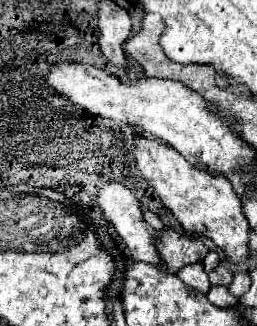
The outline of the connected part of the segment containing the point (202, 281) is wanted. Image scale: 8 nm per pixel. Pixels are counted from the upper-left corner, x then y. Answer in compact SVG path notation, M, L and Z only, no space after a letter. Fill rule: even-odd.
M201 262L181 268L177 276L179 276L187 286L197 288L199 292L205 292L205 294L207 294L207 292L209 292L209 288L211 288L209 278L207 278L207 274L205 274L205 270L203 270L203 264L201 264Z

